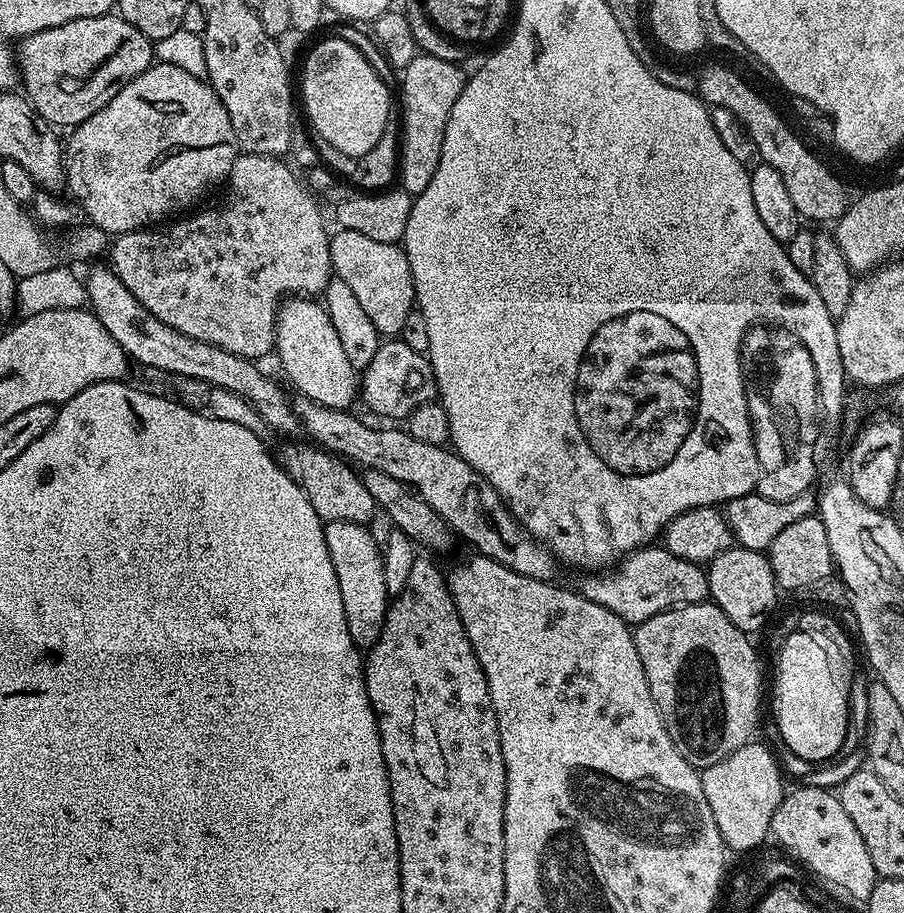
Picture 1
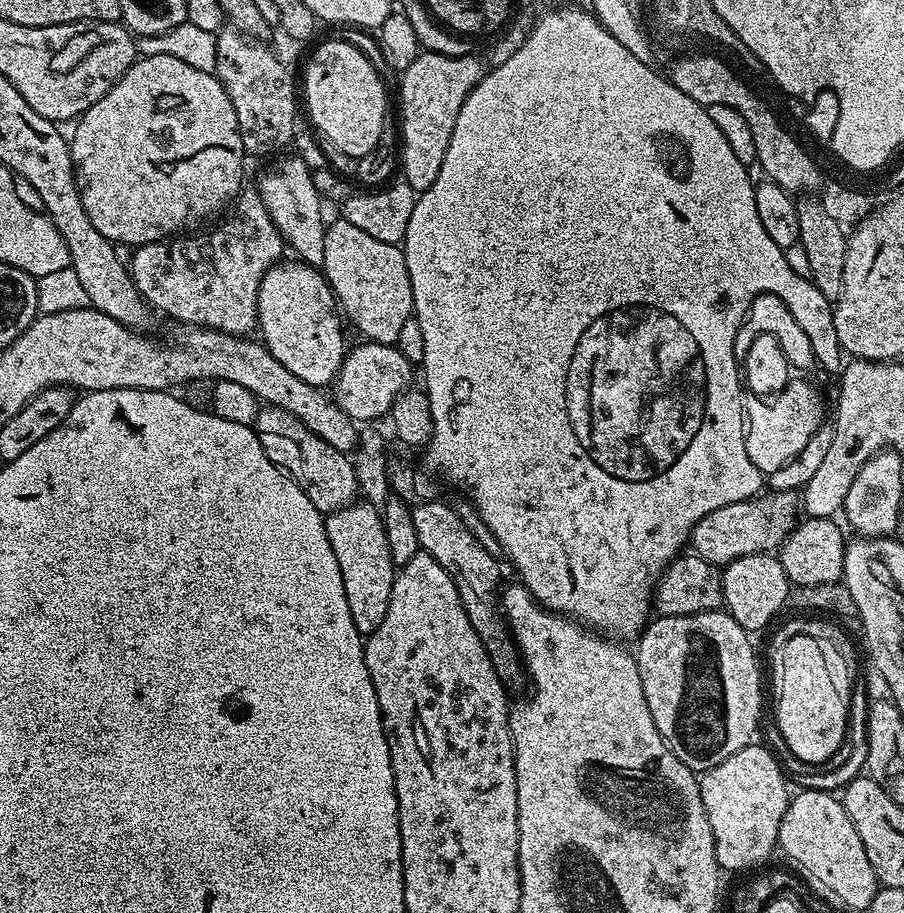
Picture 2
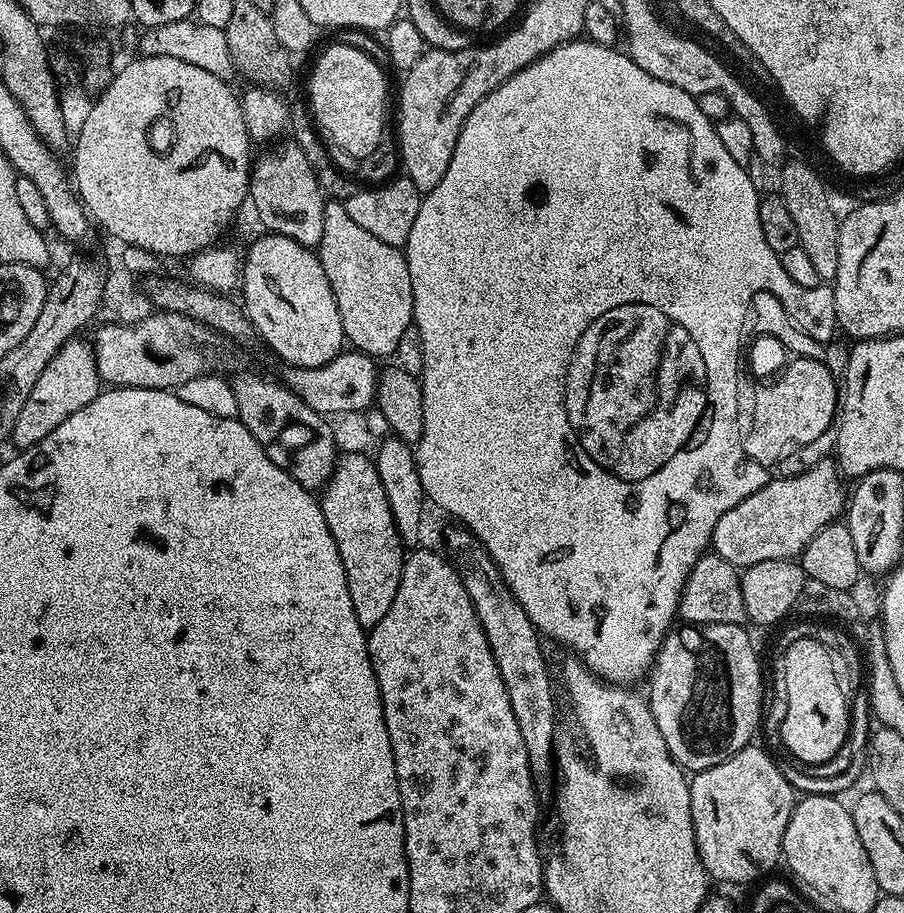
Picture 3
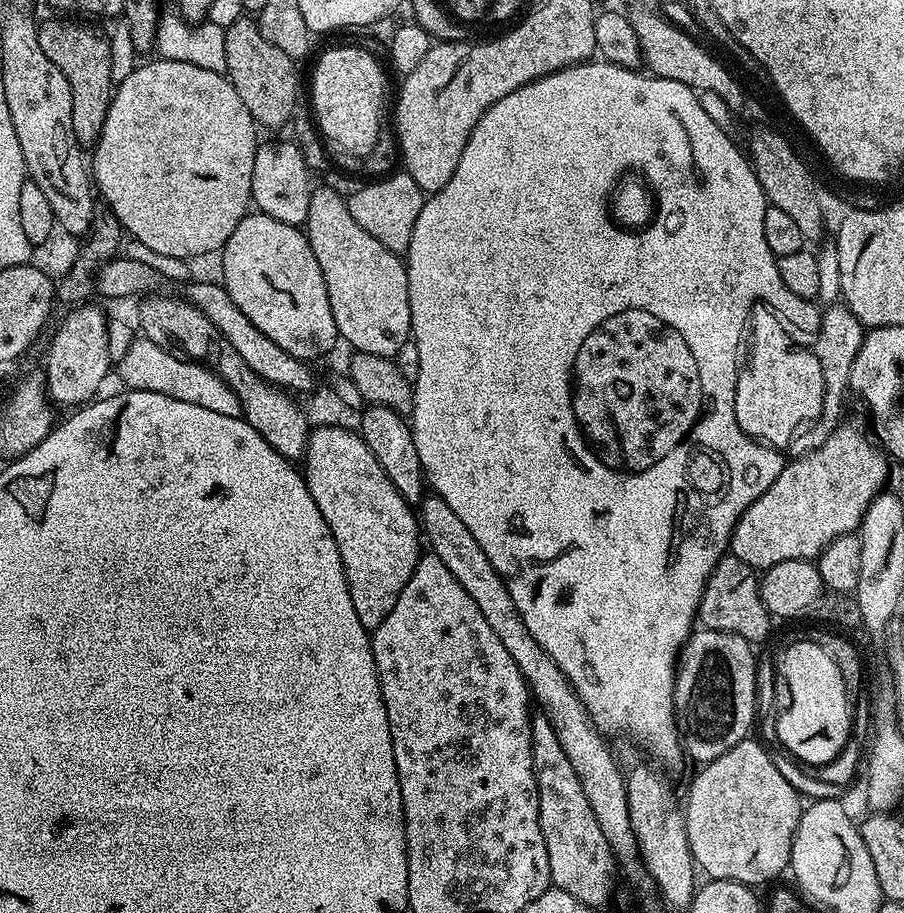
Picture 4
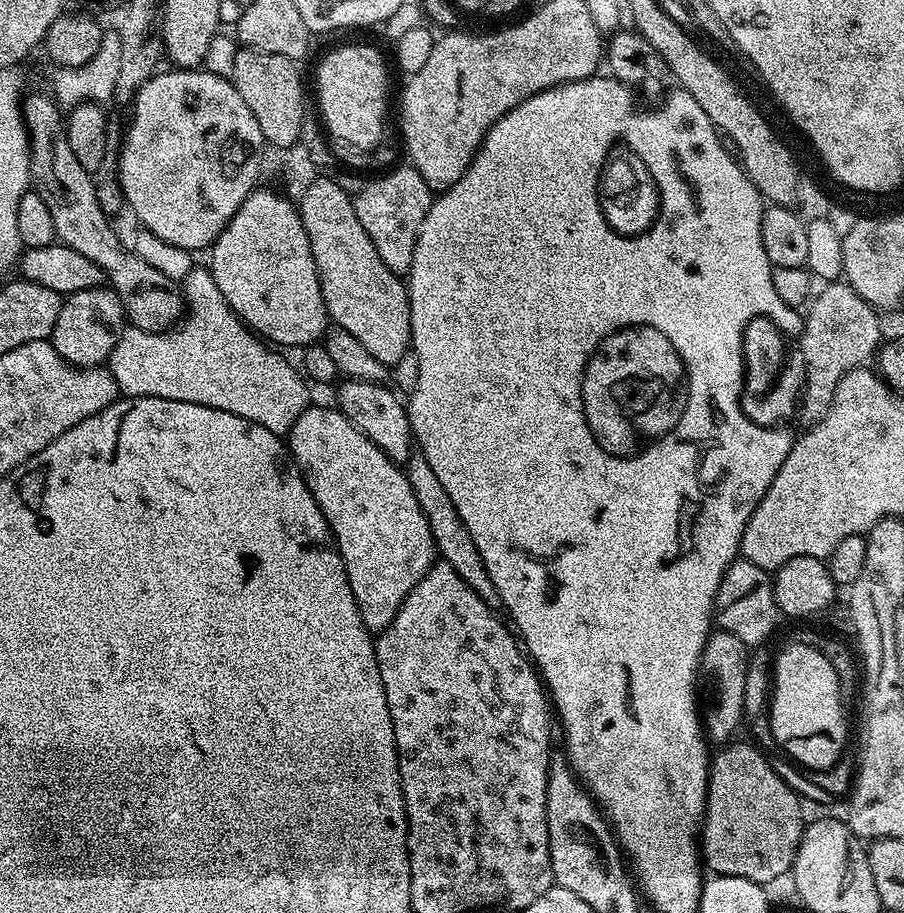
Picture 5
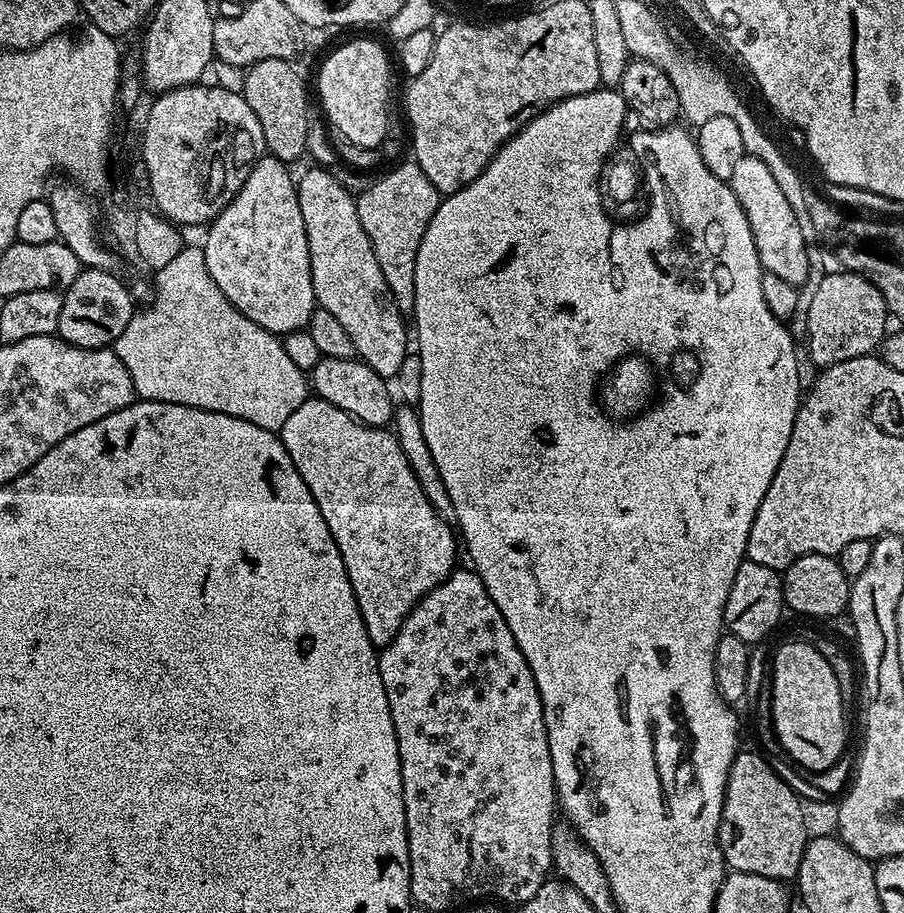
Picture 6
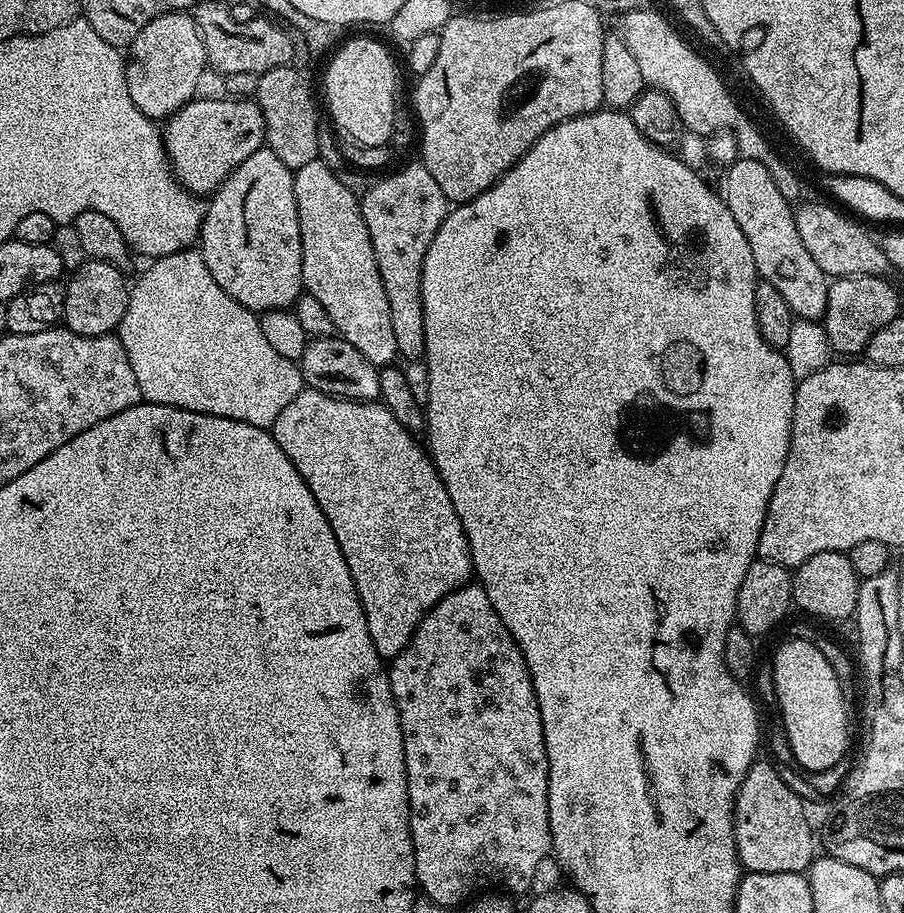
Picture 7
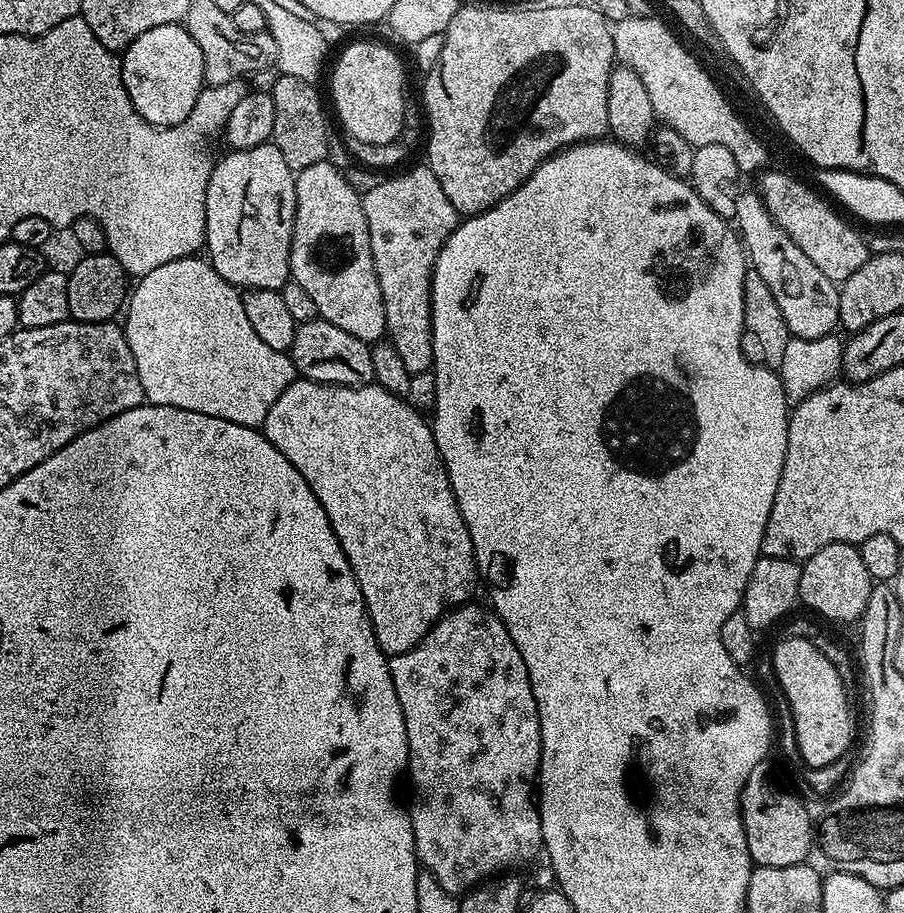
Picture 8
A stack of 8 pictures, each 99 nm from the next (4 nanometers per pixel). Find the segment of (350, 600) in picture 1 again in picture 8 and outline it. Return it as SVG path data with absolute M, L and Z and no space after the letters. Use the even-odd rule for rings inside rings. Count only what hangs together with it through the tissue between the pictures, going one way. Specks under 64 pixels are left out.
M297 378L293 384L282 390L278 402L270 406L270 414L266 414L262 425L265 438L273 444L279 452L306 478L310 490L322 502L322 510L326 510L326 518L330 518L330 526L346 554L360 587L364 605L374 630L374 638L385 656L391 658L413 648L433 626L440 621L441 616L453 608L465 603L472 592L472 587L478 584L478 569L476 555L470 542L470 534L466 530L466 522L462 522L462 514L458 510L458 502L454 498L454 490L450 486L450 478L446 474L446 466L440 457L438 446L434 442L431 423L424 420L419 411L413 408L403 396L396 396L381 384L363 384L357 388L342 386L341 384L319 384L313 380Z

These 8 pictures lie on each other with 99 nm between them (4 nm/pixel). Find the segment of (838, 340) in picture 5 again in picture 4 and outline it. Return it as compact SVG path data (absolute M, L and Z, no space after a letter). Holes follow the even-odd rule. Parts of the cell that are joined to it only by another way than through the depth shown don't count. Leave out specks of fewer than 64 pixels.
M840 302L833 303L823 309L816 330L814 353L821 362L822 379L825 382L825 392L822 394L822 408L815 420L793 435L791 443L786 448L787 455L792 458L805 456L814 450L818 450L818 446L823 446L826 443L826 438L830 438L830 434L834 434L834 430L838 430L838 426L845 419L844 395L849 395L850 392L848 386L850 370L854 366L854 358L858 358L858 350L862 346L866 335L865 325L861 324L857 316Z

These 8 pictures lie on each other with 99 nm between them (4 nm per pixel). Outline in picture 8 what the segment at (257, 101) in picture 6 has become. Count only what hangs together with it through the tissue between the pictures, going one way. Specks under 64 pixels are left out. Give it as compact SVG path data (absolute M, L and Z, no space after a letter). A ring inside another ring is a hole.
M277 75L272 87L272 101L274 102L274 130L271 143L286 158L286 166L290 166L293 173L306 170L306 166L314 166L318 162L328 160L328 120L324 117L324 104L320 101L319 87L310 82L302 82L302 78L290 78Z

